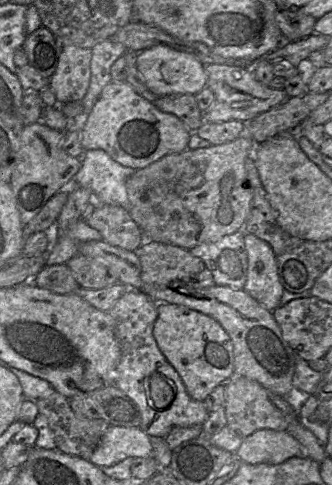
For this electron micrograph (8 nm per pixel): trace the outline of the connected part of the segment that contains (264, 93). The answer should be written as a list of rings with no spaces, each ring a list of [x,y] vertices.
[[[205,64],[203,68],[207,74],[206,87],[214,93],[214,102],[203,112],[205,122],[243,122],[280,105],[288,98],[284,89],[269,88],[258,82],[248,68],[226,64]]]

